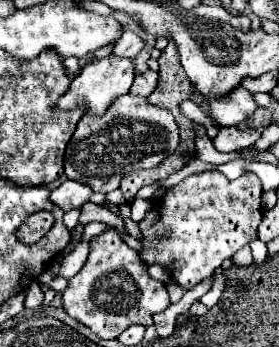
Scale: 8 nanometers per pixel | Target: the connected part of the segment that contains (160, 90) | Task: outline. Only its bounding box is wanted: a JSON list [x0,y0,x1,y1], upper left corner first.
[148,43,192,117]

